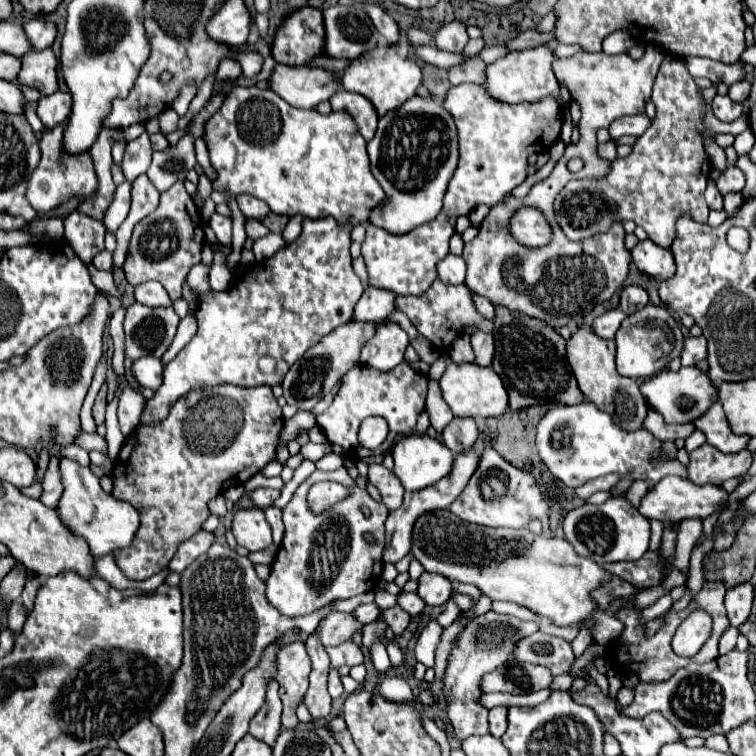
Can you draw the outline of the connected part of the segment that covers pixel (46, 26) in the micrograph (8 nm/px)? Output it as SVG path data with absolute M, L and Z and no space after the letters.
M30 18L22 24L26 38L34 50L50 48L56 38L56 26L44 18Z

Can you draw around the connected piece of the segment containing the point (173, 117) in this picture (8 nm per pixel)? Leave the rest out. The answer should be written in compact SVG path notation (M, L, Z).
M170 108L170 110L164 110L160 114L160 132L162 134L170 134L170 132L176 132L178 130L178 120L180 116Z

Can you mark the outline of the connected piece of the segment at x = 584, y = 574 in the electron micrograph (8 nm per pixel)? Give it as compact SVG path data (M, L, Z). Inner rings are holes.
M432 510L432 512L426 512L426 514L422 514L422 516L416 518L414 530L412 530L412 550L410 550L410 552L412 552L412 556L424 566L426 572L438 572L438 574L442 574L444 578L448 578L450 582L466 582L466 584L472 584L472 586L480 588L482 594L490 596L492 600L508 600L508 602L516 602L516 604L520 604L520 606L526 606L526 608L534 610L536 614L550 618L556 626L570 626L570 624L578 624L578 622L590 618L590 612L592 612L594 608L598 608L598 606L594 604L594 600L590 598L590 592L596 590L604 580L610 578L610 574L604 572L596 562L590 562L590 558L578 556L578 554L574 552L574 548L570 546L570 542L566 542L566 540L562 540L562 538L542 538L542 536L532 534L530 530L486 528L486 526L478 526L478 524L466 524L466 522L460 522L458 518L454 518L454 514L452 514L450 510Z

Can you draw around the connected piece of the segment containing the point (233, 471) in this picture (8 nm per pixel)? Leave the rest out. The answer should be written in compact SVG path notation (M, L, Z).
M218 384L206 390L190 390L172 406L170 414L162 422L140 424L134 428L112 468L114 498L130 502L140 514L140 528L132 544L114 552L116 564L126 578L144 580L164 570L178 544L194 536L208 518L208 500L226 492L230 486L238 486L238 482L246 482L274 460L282 424L282 410L276 404L270 386L242 388L234 384Z

